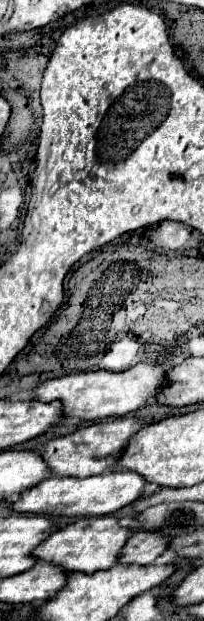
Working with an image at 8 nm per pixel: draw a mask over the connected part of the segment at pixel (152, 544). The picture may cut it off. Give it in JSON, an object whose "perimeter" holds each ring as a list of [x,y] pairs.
{"perimeter":[[[135,533],[123,545],[117,563],[121,565],[151,565],[165,551],[165,539],[157,533]]]}

